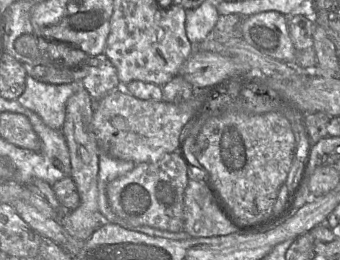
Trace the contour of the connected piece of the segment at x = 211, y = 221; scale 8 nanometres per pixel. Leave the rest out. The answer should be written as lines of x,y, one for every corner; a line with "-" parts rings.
188,177
184,192
183,231
199,238
226,236
236,232
230,221
211,202
207,188

